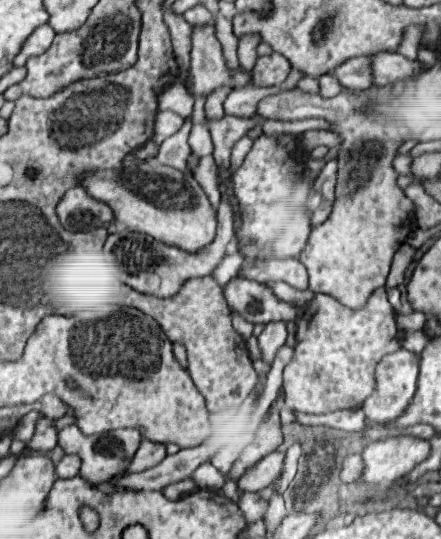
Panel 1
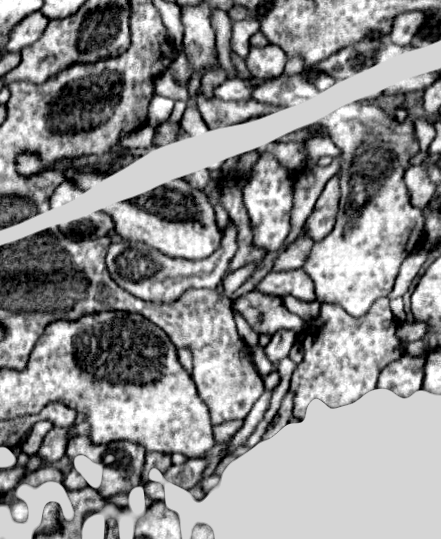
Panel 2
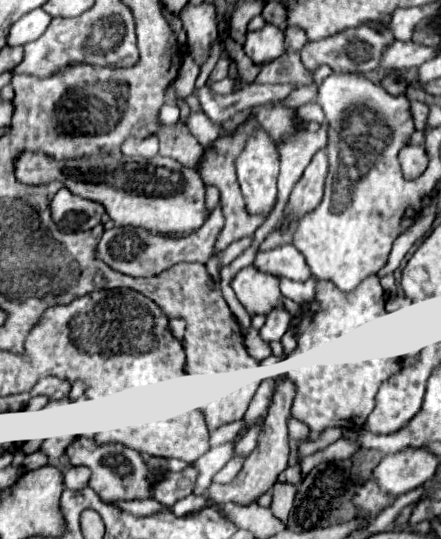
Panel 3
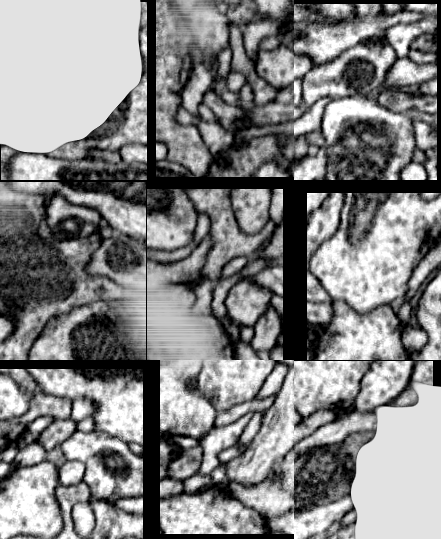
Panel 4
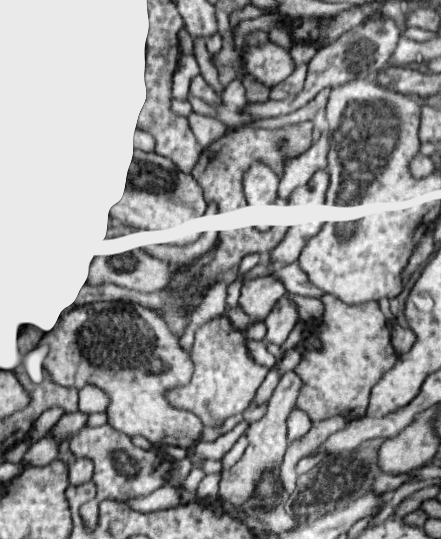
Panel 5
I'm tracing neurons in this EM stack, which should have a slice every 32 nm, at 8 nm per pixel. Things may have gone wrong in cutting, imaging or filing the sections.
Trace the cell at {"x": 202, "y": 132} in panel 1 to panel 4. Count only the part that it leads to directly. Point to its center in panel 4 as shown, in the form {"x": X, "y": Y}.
{"x": 217, "y": 140}

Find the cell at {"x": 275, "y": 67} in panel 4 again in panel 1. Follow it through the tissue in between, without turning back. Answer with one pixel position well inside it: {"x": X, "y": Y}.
{"x": 270, "y": 71}

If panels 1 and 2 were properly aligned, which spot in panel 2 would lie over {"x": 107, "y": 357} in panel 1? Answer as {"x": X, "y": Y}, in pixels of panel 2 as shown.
{"x": 111, "y": 365}

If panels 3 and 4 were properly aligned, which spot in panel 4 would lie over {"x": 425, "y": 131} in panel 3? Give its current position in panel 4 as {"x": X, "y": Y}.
{"x": 423, "y": 147}

